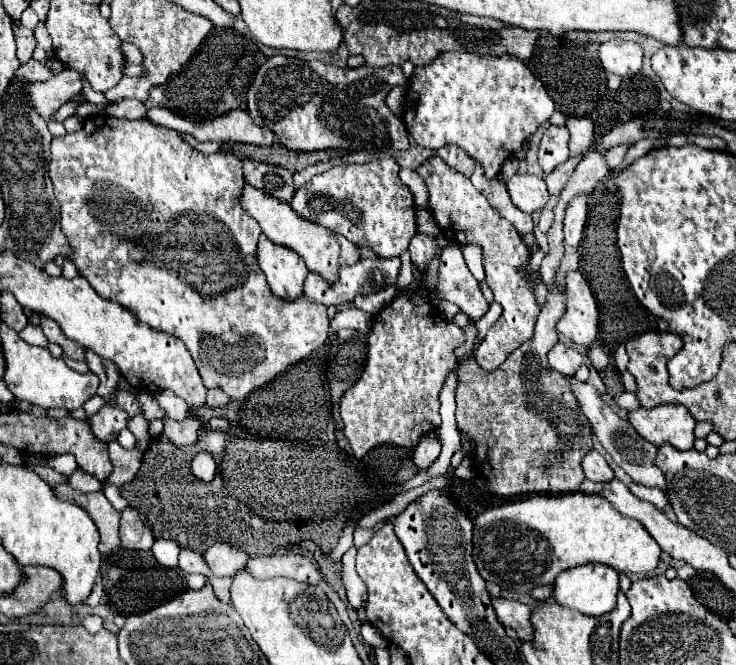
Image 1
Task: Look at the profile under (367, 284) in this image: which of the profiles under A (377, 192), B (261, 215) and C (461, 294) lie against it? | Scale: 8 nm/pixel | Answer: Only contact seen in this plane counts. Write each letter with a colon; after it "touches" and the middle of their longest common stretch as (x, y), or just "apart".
A: touches (389, 257)
B: touches (338, 273)
C: apart

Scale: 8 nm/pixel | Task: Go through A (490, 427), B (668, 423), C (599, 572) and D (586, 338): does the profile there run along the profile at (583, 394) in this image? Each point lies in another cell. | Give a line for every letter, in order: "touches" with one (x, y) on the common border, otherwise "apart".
A: touches (580, 404)
B: touches (640, 434)
C: apart
D: apart

